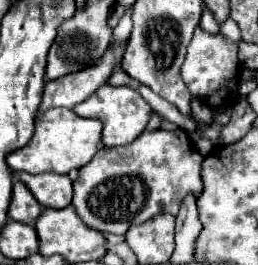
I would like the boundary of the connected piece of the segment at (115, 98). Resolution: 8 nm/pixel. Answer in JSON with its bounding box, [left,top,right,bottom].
[73,85,153,147]

